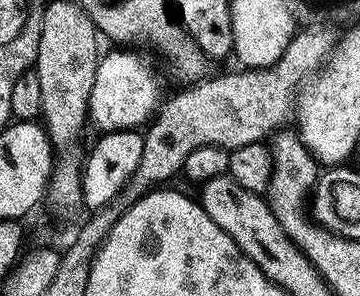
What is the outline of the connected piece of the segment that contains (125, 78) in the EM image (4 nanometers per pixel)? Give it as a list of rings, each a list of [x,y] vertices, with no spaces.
[[[113,51],[98,60],[95,83],[92,84],[88,120],[101,133],[116,130],[140,130],[148,126],[161,105],[161,89],[151,70],[133,51]]]

